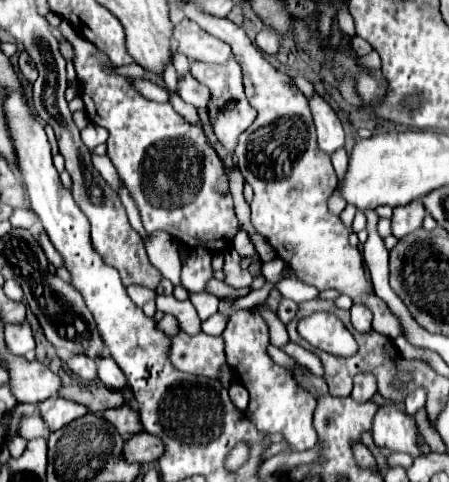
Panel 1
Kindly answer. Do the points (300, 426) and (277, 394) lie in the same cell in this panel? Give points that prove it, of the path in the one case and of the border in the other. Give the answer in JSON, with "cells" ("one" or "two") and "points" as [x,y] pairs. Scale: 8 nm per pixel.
{"cells":"one","points":[[295,409]]}

